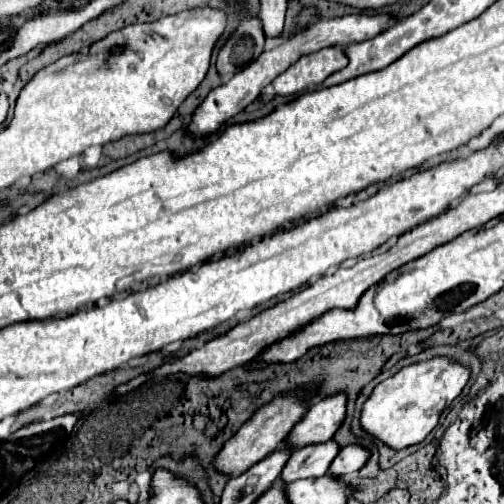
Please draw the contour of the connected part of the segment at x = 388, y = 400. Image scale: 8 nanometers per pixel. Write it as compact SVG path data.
M443 357L409 365L373 389L361 409L361 429L395 451L417 445L437 427L439 415L461 393L467 381L469 369Z

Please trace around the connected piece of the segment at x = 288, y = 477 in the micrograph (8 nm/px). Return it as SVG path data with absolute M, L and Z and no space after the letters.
M333 439L327 443L297 449L289 455L289 461L281 471L281 481L293 483L297 479L323 477L329 471L329 465L337 453L339 453L339 447Z

